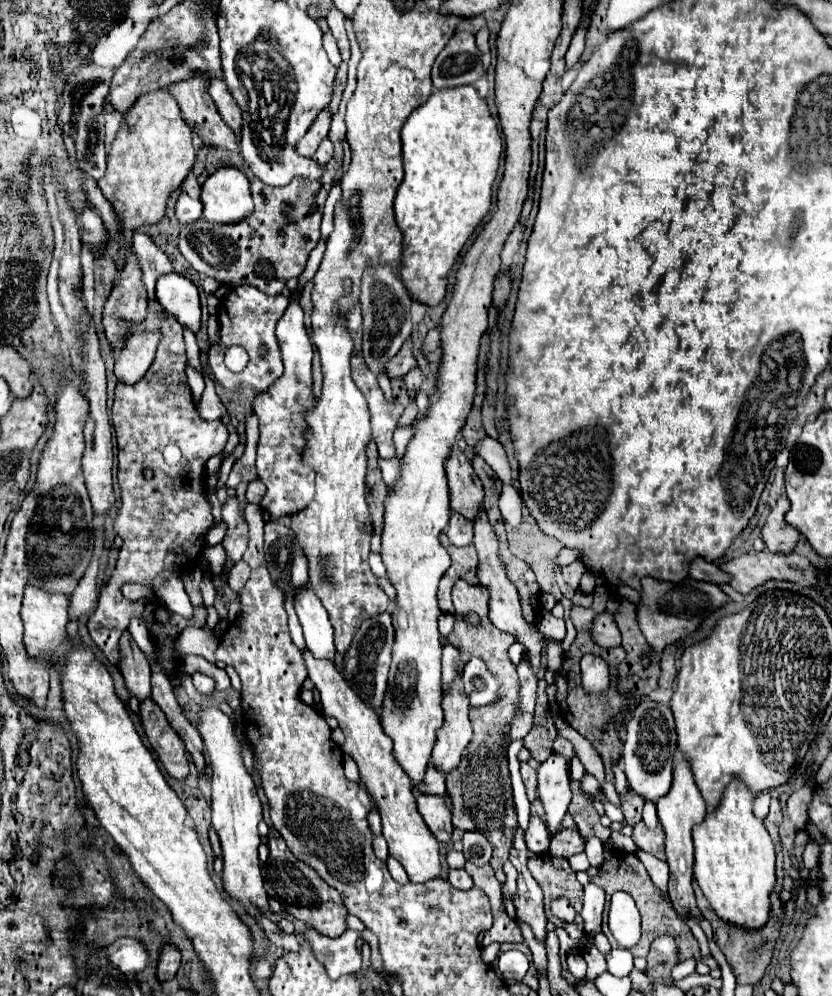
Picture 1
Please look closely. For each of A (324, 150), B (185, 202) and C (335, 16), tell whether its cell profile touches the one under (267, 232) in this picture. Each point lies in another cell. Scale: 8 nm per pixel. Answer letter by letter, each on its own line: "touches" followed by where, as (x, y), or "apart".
A: touches (333, 150)
B: touches (192, 222)
C: touches (347, 38)

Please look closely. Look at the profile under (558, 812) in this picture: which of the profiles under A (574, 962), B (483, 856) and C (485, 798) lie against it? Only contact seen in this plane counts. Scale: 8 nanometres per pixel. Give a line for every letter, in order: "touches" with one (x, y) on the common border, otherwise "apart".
A: apart
B: apart
C: apart

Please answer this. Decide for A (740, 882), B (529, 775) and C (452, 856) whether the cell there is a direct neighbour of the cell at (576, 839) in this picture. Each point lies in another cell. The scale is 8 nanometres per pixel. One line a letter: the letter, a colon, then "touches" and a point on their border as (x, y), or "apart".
A: apart
B: apart
C: apart

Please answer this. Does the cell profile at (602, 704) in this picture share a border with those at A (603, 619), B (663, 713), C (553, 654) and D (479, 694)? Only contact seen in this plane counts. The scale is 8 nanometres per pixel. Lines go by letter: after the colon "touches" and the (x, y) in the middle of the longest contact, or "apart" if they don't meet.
A: touches (592, 638)
B: touches (621, 749)
C: touches (562, 664)
D: apart

